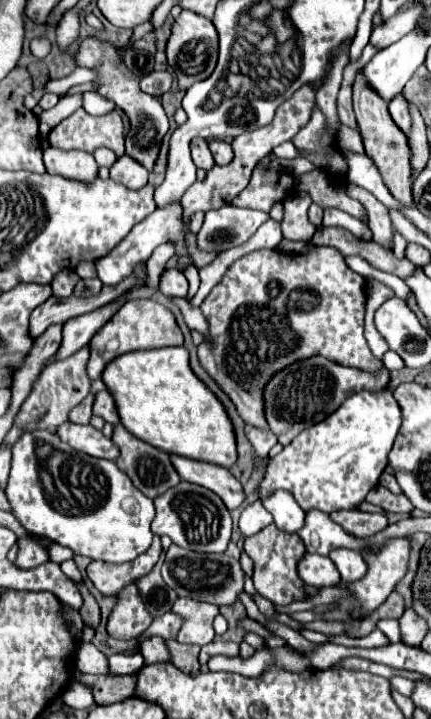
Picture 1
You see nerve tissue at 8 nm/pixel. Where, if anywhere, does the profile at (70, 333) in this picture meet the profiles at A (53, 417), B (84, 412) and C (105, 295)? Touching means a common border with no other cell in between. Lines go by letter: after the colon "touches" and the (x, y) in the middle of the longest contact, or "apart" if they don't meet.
A: touches (72, 354)
B: apart
C: touches (92, 311)

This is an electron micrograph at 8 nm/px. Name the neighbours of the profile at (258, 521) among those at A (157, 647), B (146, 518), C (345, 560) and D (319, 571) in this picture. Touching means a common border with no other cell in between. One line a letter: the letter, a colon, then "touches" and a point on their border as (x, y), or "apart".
A: apart
B: apart
C: apart
D: apart

